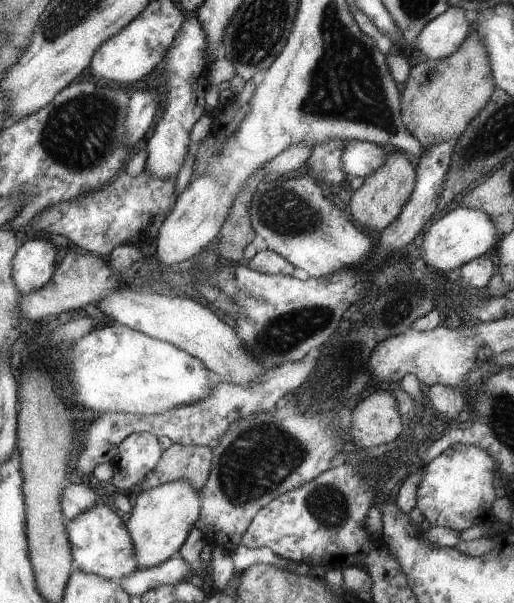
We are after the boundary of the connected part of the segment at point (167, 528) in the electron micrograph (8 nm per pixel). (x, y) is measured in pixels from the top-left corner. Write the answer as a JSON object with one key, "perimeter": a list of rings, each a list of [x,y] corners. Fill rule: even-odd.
{"perimeter":[[[178,479],[133,494],[133,505],[127,524],[136,545],[140,569],[155,567],[176,556],[188,533],[201,516],[201,495],[189,480]]]}

